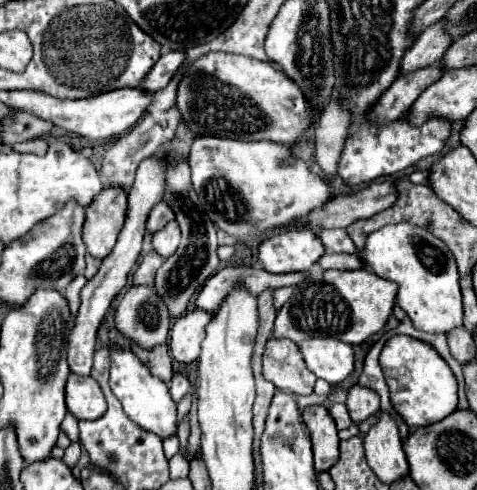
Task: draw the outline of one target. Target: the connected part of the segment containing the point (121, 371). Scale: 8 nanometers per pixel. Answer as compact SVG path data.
M118 347L110 349L114 353L114 361L110 367L110 387L112 393L120 399L124 413L138 423L142 429L158 435L162 441L176 435L178 431L178 413L176 413L176 403L172 401L168 387L158 381L156 377L150 375L150 371L146 369L146 365L142 365L134 353L130 351L122 351Z

